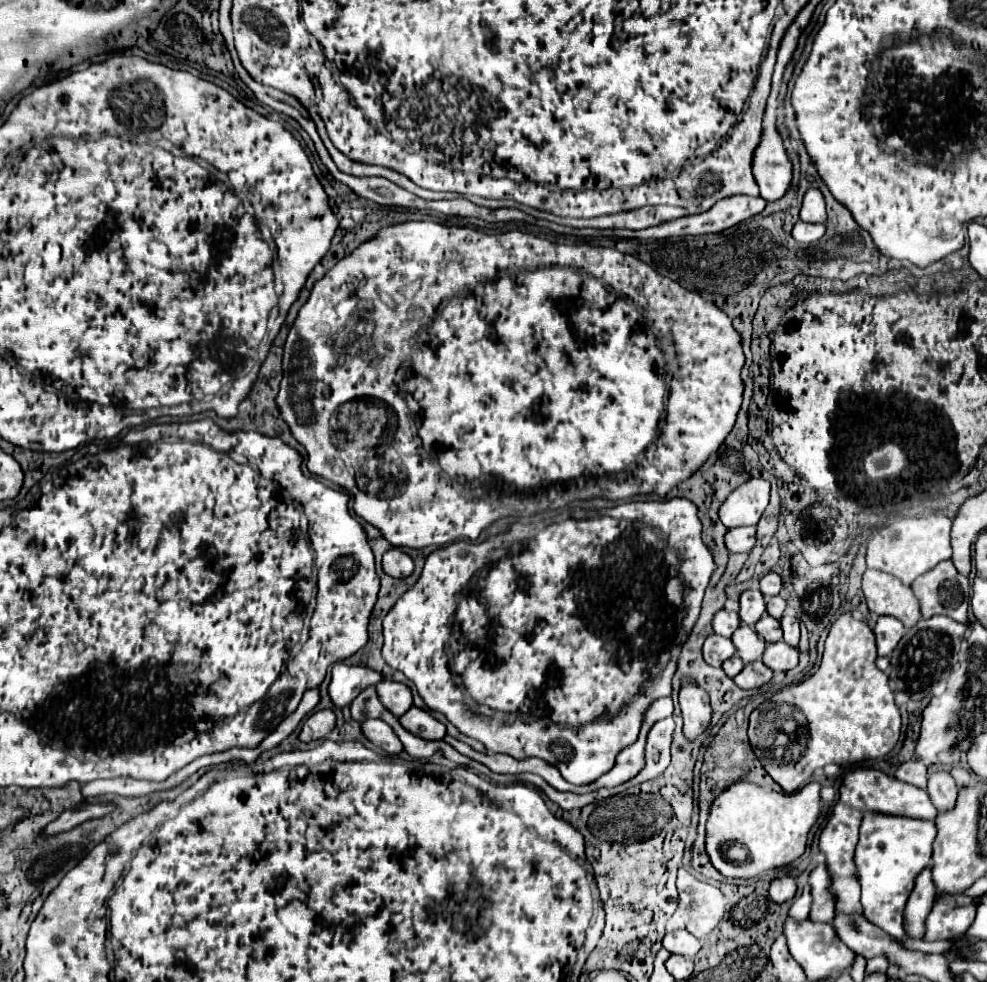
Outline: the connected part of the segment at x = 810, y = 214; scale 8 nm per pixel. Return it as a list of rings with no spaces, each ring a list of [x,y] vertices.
[[[809,189],[803,197],[803,205],[799,211],[799,219],[805,223],[825,223],[825,203],[819,189]]]

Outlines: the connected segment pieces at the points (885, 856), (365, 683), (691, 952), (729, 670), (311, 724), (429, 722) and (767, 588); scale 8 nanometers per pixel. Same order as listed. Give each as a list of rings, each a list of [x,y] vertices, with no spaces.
[[[867,815],[861,823],[861,835],[855,851],[855,863],[861,883],[861,903],[867,911],[867,919],[903,939],[903,907],[911,889],[915,887],[917,875],[929,865],[937,827],[933,821],[923,819],[895,819],[891,815]]]
[[[337,663],[331,673],[331,683],[329,683],[329,697],[335,707],[345,707],[349,705],[365,687],[377,685],[381,681],[381,673],[361,667],[361,665],[345,665]]]
[[[675,931],[675,933],[667,933],[663,939],[663,947],[669,953],[677,953],[677,955],[685,955],[687,959],[695,961],[695,955],[701,951],[705,943],[705,937],[695,937],[689,931]]]
[[[733,655],[731,659],[727,659],[727,661],[723,663],[723,671],[725,671],[727,675],[731,675],[731,677],[735,677],[741,669],[743,669],[743,661],[741,661],[739,655]]]
[[[323,709],[323,711],[317,711],[313,713],[301,727],[301,733],[299,733],[299,739],[303,743],[309,743],[309,741],[317,741],[317,739],[325,739],[331,731],[335,729],[335,715],[331,709]]]
[[[411,707],[407,713],[399,717],[399,723],[413,735],[421,739],[443,739],[445,737],[445,725],[433,719],[427,711]]]
[[[767,573],[763,579],[761,579],[761,593],[765,595],[765,597],[773,597],[773,595],[779,595],[779,591],[781,591],[781,587],[783,587],[783,583],[781,583],[781,577],[777,575],[777,573]]]

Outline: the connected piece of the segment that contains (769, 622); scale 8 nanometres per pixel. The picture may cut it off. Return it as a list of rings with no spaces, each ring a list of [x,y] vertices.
[[[767,613],[757,621],[755,629],[757,629],[757,633],[759,633],[767,643],[775,643],[775,641],[779,641],[781,635],[783,635],[779,621],[773,619],[773,617],[767,615]]]

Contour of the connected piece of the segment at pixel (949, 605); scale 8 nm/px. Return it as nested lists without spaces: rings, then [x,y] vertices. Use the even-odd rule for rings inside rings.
[[[943,561],[911,585],[919,597],[921,615],[947,615],[959,623],[967,623],[969,611],[969,581],[951,561]]]

